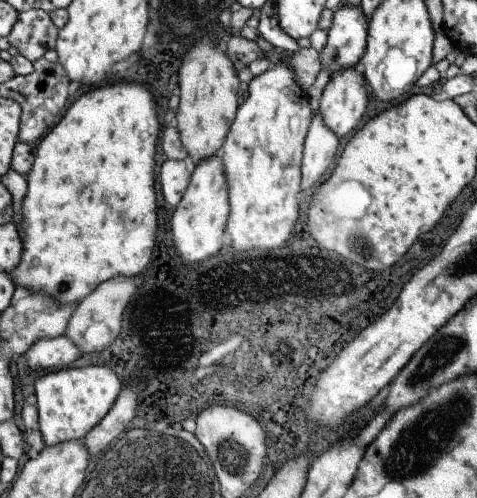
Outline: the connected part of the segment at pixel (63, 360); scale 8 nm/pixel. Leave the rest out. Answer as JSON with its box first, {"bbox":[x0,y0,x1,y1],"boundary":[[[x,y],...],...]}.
{"bbox":[23,334,81,371],"boundary":[[[64,334],[52,339],[35,341],[23,354],[29,368],[41,367],[47,371],[64,369],[79,356],[81,356],[79,348]]]}

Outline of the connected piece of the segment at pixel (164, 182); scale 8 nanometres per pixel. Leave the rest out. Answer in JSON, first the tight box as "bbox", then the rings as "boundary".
{"bbox":[159,159,190,206],"boundary":[[[167,159],[159,168],[161,196],[169,206],[176,206],[189,184],[190,174],[182,160]]]}

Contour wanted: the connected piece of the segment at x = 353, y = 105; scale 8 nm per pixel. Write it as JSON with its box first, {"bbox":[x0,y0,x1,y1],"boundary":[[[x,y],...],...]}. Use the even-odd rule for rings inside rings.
{"bbox":[318,67,367,138],"boundary":[[[353,67],[329,75],[320,94],[318,112],[324,126],[337,138],[357,128],[367,108],[367,93],[363,89],[366,83],[363,74]]]}

